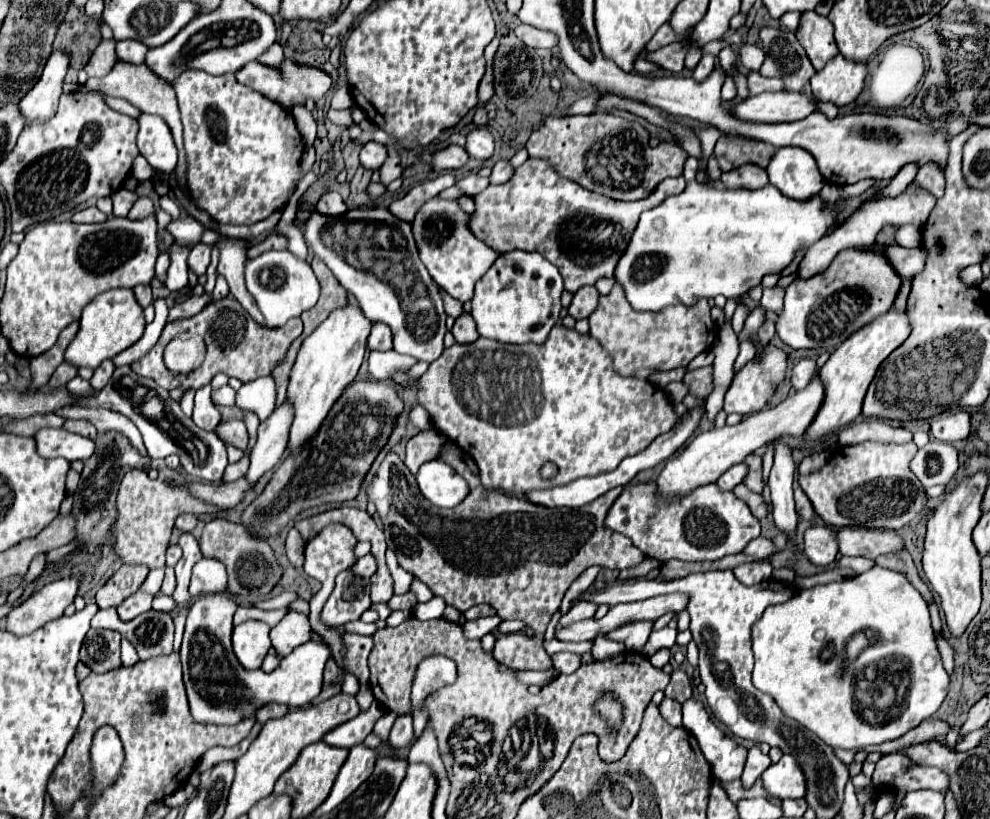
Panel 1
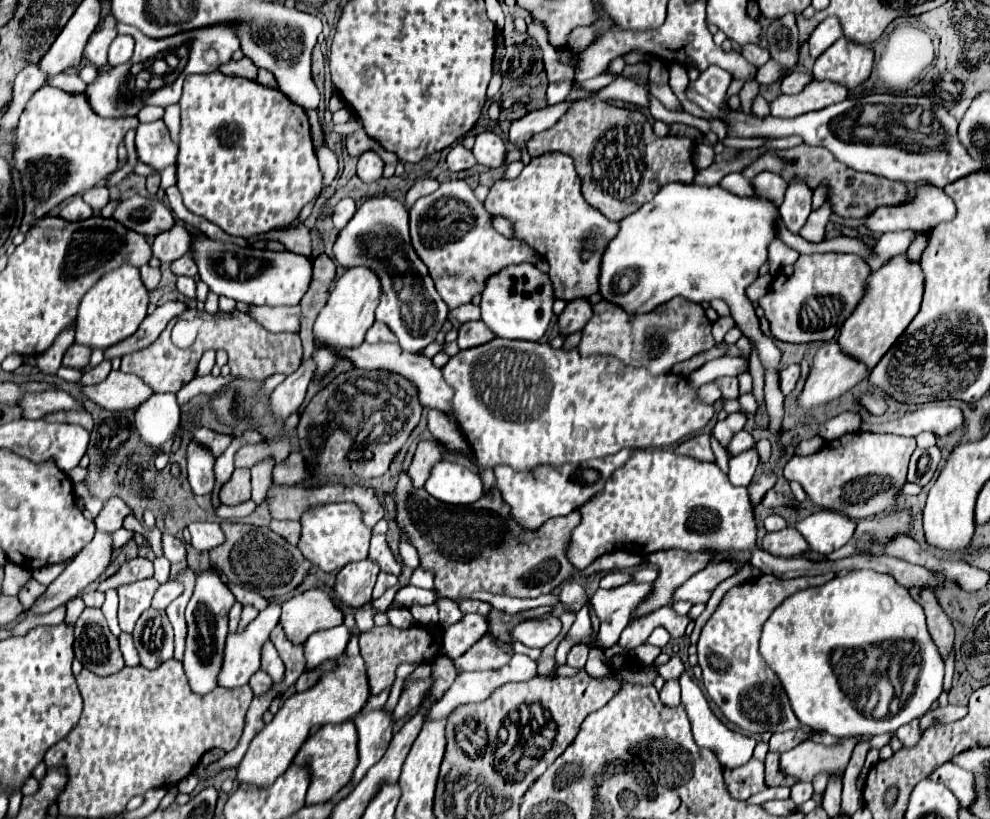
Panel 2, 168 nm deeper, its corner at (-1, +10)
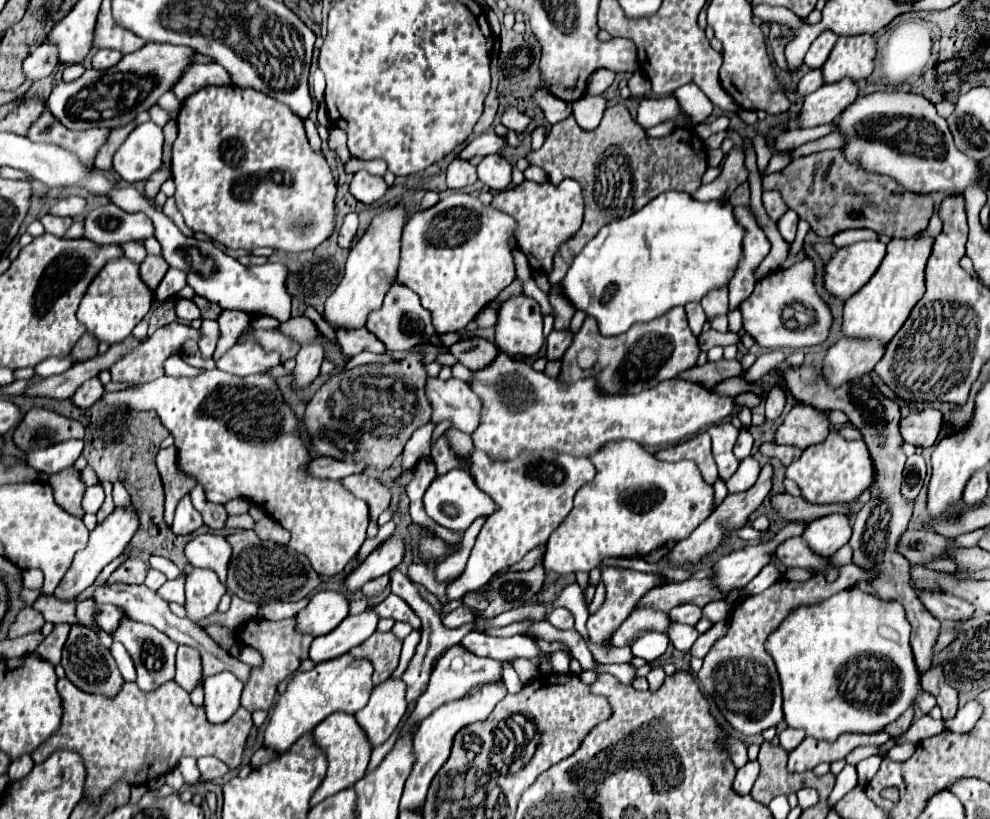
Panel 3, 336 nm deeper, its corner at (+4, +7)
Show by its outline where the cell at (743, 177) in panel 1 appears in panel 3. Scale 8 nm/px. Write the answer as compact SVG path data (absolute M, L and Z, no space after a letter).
M775 190L773 192L763 192L763 206L765 206L765 210L767 210L767 214L773 222L779 222L779 218L789 210L787 204L783 202L781 194L775 192Z

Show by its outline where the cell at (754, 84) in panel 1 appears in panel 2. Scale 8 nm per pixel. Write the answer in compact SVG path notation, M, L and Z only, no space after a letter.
M792 71L790 75L786 75L782 79L782 93L798 93L800 89L804 89L804 85L812 79L812 75L806 75L806 73L800 73L800 71Z

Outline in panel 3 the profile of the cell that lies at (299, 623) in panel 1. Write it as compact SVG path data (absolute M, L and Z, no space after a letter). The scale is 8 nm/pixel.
M323 590L315 594L305 610L297 618L297 628L305 634L323 636L335 630L349 614L349 600L341 592Z

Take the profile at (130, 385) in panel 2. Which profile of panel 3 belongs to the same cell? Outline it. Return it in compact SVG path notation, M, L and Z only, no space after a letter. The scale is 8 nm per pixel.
M209 370L193 378L161 376L153 382L115 392L103 394L107 404L127 404L133 410L155 410L161 424L175 438L177 468L185 476L193 476L205 490L205 498L213 504L227 504L233 498L245 498L265 510L267 516L277 520L285 530L291 532L289 548L309 558L311 566L321 576L335 576L343 572L349 560L355 558L365 532L369 526L367 502L353 496L339 480L321 480L307 474L307 464L313 460L305 448L297 430L299 418L285 402L277 382L269 374L253 374L239 378L235 374Z

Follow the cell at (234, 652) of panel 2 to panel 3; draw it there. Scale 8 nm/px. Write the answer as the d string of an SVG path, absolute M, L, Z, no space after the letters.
M231 672L205 678L205 714L211 724L227 722L239 708L243 682Z

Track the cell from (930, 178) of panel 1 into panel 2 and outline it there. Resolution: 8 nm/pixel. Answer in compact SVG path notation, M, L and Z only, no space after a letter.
M924 183L916 187L916 195L898 207L878 207L872 217L866 221L868 229L872 233L888 233L888 231L902 231L902 229L916 229L916 231L930 231L932 227L936 227L940 221L950 221L952 217L956 217L956 205L954 201L944 193L944 189Z

